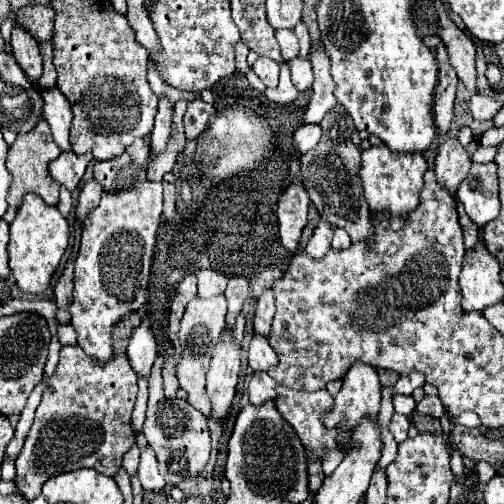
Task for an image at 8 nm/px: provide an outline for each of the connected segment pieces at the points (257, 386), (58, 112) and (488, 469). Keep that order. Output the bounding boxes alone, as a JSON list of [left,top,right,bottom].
[[248,372,278,404],[42,88,72,152],[476,462,496,484]]

